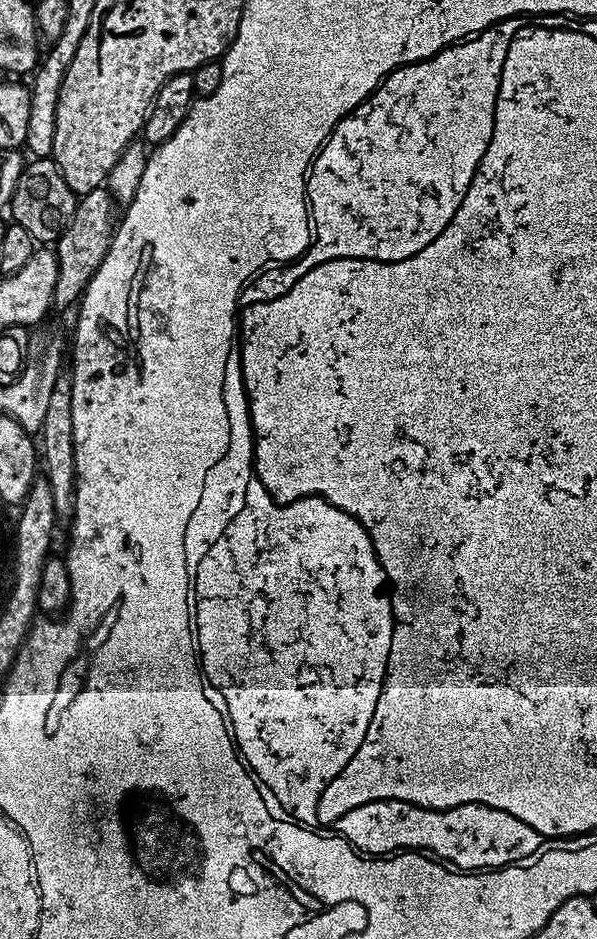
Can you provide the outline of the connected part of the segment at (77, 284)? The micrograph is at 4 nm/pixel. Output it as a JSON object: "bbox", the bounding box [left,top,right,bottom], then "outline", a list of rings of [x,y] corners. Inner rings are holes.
{"bbox":[52,186,114,309],"outline":[[[104,186],[83,193],[77,199],[74,218],[70,218],[66,230],[54,245],[58,262],[58,282],[54,282],[52,303],[57,309],[68,308],[72,303],[73,307],[88,289],[88,283],[96,273],[96,268],[102,266],[102,258],[106,258],[114,231],[111,207],[113,208],[113,205],[110,203],[107,187]]]}

